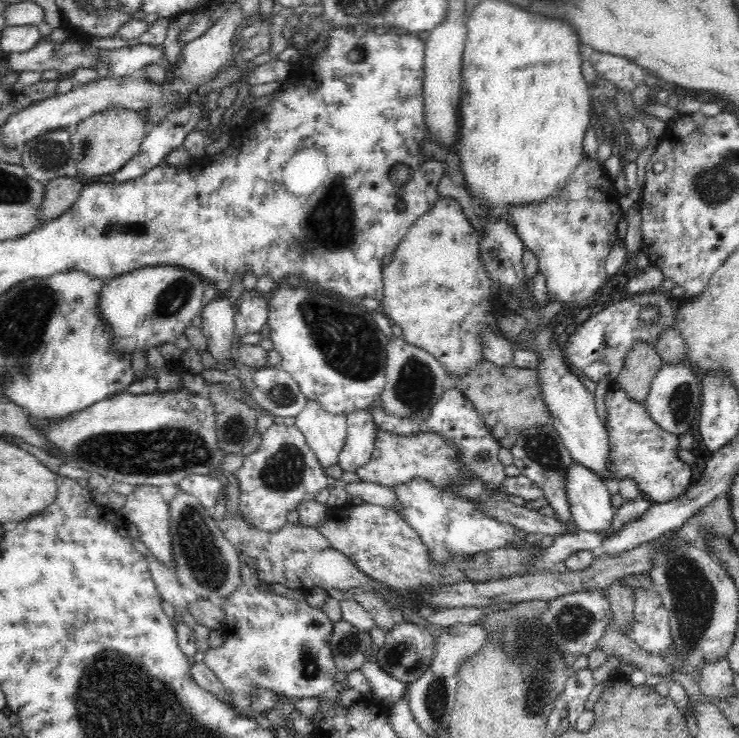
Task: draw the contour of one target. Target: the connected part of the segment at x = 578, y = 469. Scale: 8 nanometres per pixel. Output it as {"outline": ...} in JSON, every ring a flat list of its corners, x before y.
{"outline":[[582,465,568,467,566,495,580,531,602,535,603,542,612,538,615,509,611,504,612,496,600,476]]}

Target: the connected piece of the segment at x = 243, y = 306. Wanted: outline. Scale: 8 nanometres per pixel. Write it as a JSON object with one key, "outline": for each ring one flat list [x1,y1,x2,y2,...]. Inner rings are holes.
{"outline":[[244,293,238,302,239,312,235,314,235,336,246,332,260,333,268,318,267,301,260,293]]}

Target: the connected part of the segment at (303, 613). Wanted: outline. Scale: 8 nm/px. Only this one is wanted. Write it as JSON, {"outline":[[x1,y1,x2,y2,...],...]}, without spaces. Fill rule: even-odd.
{"outline":[[242,583,234,592,218,601,225,613,225,625,232,631,228,640,220,646,205,652,203,661,218,681,222,683,226,693,230,695,230,707,236,714,244,717,250,711,252,693,260,688,271,690,287,698,320,697,332,690,336,665,330,653,330,638,332,638,333,623,326,618,321,609,314,608,306,601,289,600,266,589,265,592,254,586]]}

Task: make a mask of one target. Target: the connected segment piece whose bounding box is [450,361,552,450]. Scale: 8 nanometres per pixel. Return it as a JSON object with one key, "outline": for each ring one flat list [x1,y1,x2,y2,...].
{"outline":[[482,361,466,376,450,385,461,390,474,403,486,429,498,441,500,448,511,450,524,430,552,424,551,414,542,396,537,369,516,366,500,368,490,361]]}

